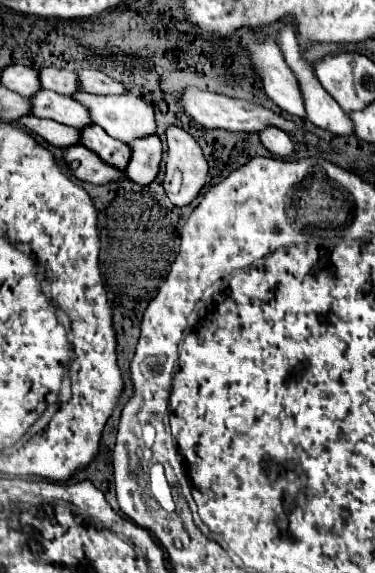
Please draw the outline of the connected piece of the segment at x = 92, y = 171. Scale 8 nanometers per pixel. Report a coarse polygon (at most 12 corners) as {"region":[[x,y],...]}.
{"region":[[84,145],[66,149],[66,165],[82,181],[106,185],[126,171],[104,163]]}

